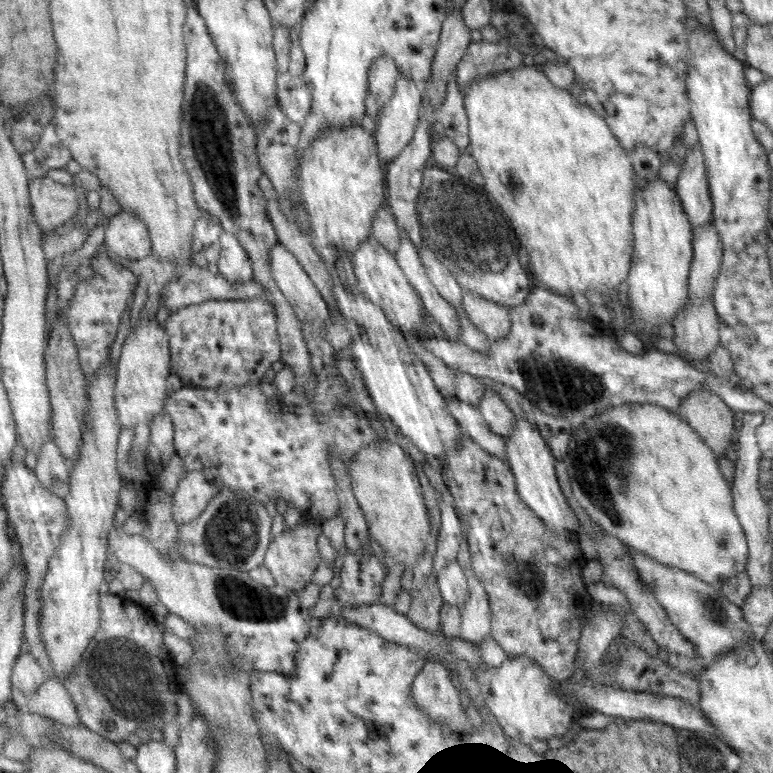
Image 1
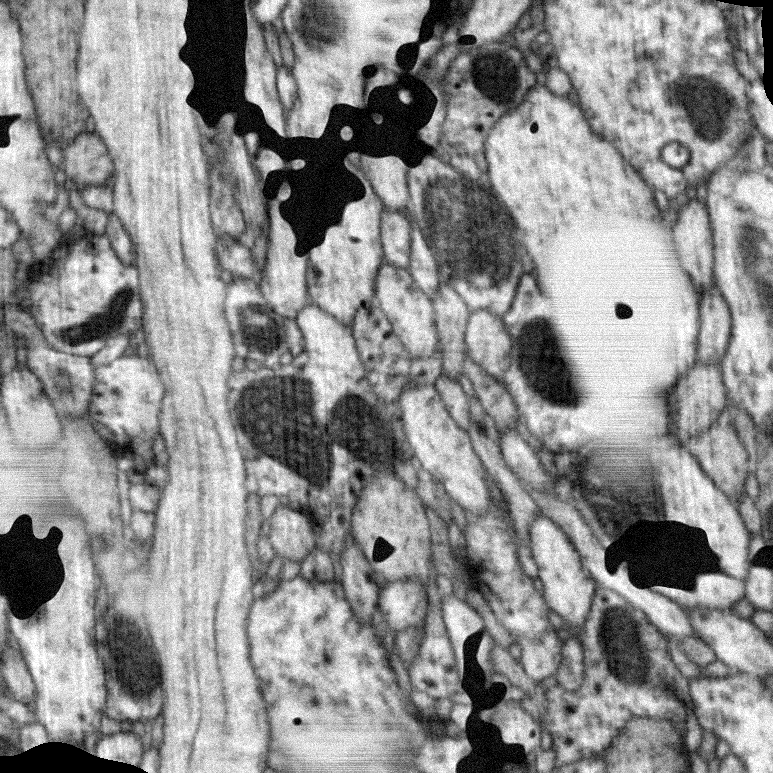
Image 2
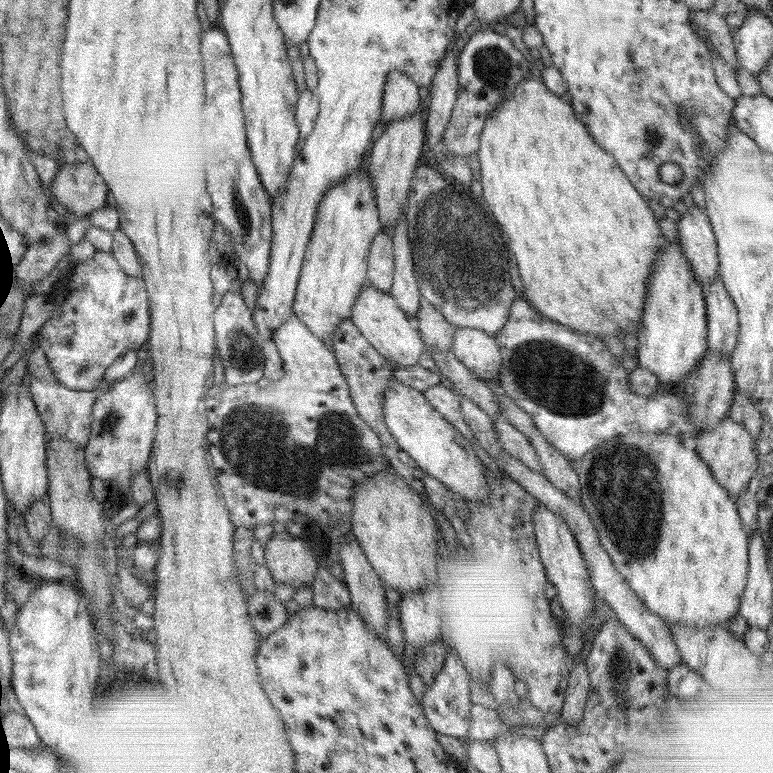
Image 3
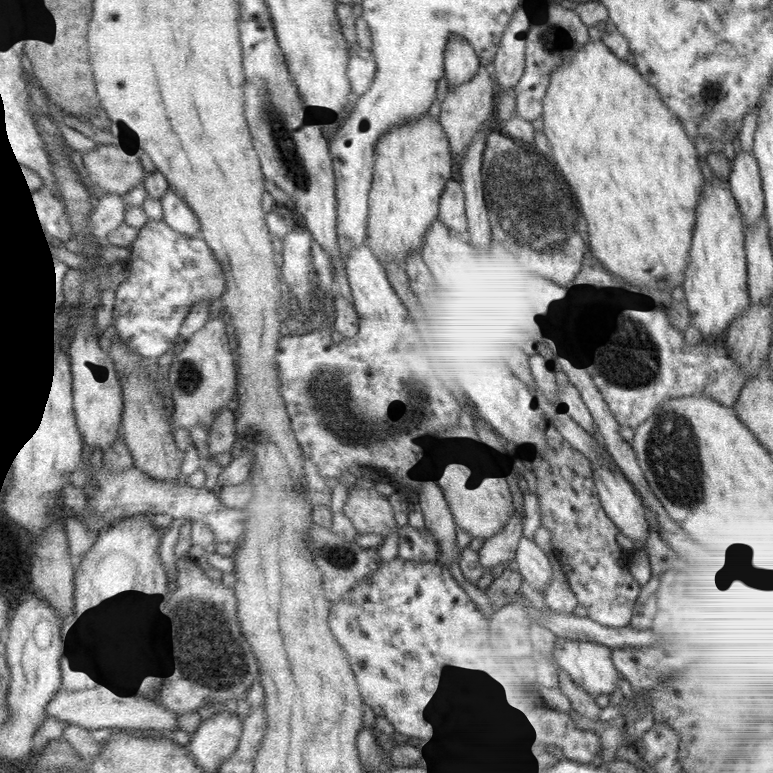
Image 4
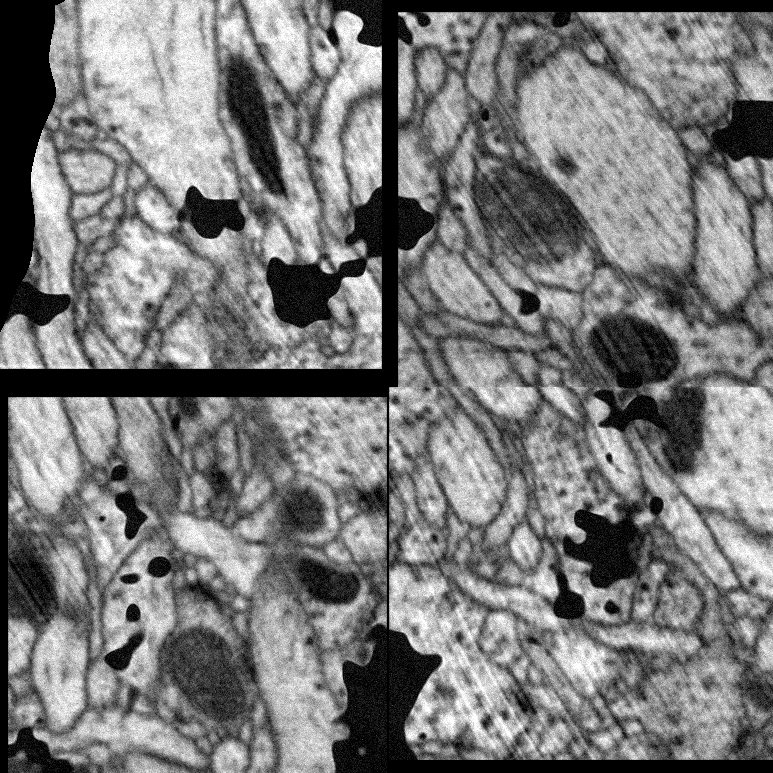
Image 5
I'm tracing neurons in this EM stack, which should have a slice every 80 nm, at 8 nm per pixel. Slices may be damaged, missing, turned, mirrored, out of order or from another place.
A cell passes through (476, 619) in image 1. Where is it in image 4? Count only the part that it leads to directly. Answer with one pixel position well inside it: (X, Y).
(557, 596)

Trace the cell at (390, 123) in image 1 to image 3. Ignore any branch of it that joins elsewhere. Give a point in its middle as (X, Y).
(394, 158)

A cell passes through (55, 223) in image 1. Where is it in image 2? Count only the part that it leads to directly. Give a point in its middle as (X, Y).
(87, 158)

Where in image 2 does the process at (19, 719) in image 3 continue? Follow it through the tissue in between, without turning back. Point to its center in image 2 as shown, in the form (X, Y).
(17, 676)

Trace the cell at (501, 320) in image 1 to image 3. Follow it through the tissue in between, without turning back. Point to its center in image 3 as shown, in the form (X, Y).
(476, 350)

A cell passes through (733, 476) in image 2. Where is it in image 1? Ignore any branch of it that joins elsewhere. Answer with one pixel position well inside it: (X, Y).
(711, 419)

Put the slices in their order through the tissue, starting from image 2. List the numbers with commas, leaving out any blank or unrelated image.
2, 3, 4, 5, 1

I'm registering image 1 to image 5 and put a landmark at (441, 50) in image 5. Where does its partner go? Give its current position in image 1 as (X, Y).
(395, 67)

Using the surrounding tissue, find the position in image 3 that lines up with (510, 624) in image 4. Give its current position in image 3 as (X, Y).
(446, 698)

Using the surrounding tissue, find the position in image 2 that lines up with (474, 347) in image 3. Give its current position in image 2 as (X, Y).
(486, 324)

